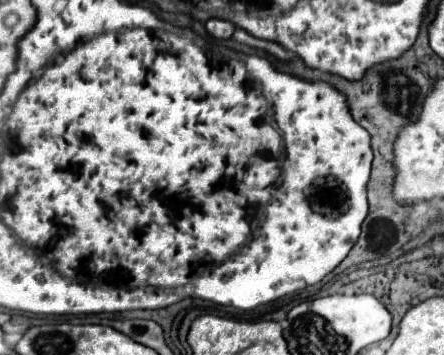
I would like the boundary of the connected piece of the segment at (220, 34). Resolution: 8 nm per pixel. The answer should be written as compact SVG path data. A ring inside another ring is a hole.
M209 18L209 20L205 22L205 26L207 26L207 32L209 32L211 36L215 36L215 38L231 38L233 32L235 32L233 22L221 20L221 18Z

